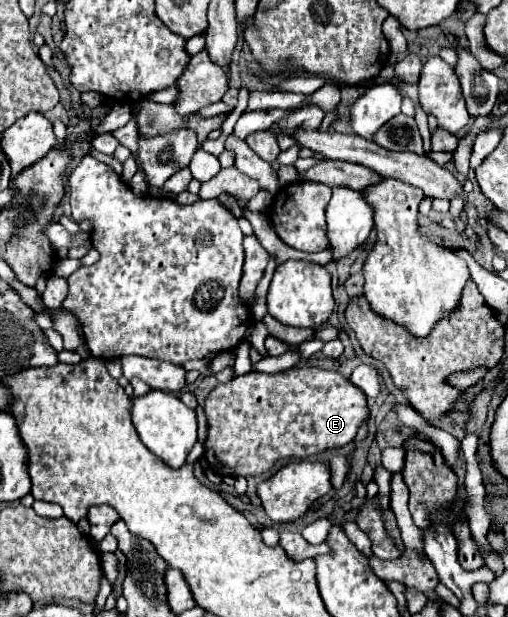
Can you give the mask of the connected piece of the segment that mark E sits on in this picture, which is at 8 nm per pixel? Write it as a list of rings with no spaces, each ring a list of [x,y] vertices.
[[[291,367],[275,375],[249,371],[241,377],[233,377],[229,383],[217,385],[207,395],[203,409],[209,423],[205,459],[221,477],[261,475],[279,459],[319,459],[329,451],[349,445],[363,421],[369,417],[369,405],[359,387],[337,371],[317,367]]]

